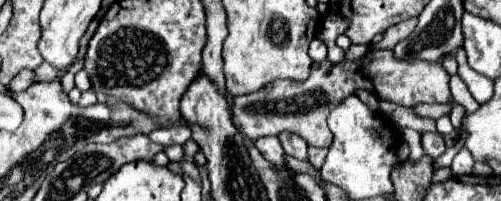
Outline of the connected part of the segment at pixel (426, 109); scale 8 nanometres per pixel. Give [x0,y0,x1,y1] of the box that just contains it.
[413,102,453,118]

